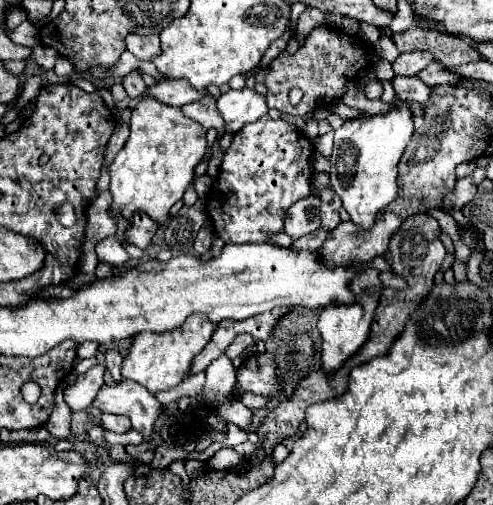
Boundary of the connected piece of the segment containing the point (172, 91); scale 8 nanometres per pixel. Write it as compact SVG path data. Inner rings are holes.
M165 80L161 84L153 84L147 90L149 96L155 96L157 100L171 104L171 106L185 106L191 102L199 102L207 92L191 88L187 80Z

